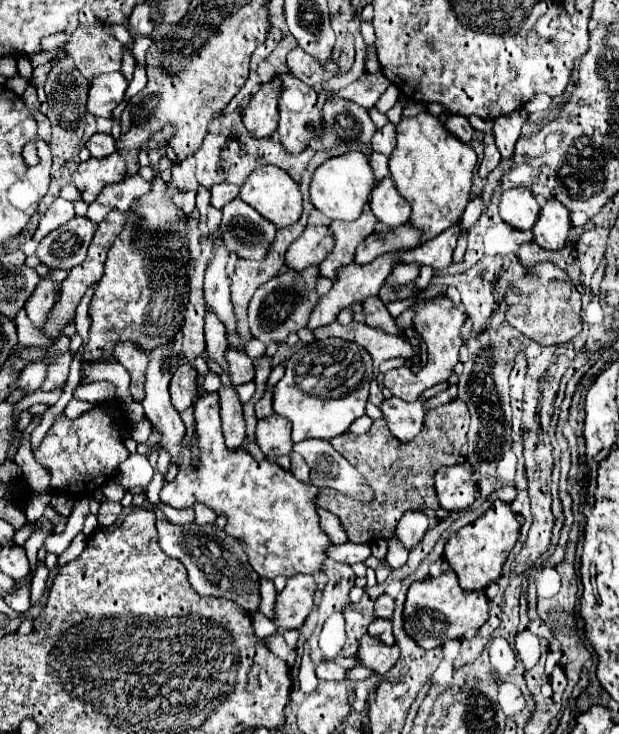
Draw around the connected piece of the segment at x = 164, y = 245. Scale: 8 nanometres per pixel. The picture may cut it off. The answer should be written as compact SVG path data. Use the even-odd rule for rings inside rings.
M165 124L165 128L155 132L147 142L145 150L155 170L155 180L151 182L151 190L131 204L125 228L107 254L105 274L97 282L89 304L91 328L81 362L117 362L115 346L125 340L149 354L157 346L171 342L183 324L183 310L189 304L187 220L181 218L183 210L167 196L167 182L159 176L159 160L167 156L165 148L173 134L175 126ZM135 224L139 232L135 232Z

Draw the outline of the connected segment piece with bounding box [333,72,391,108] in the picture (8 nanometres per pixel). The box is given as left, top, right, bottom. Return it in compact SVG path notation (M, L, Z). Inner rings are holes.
M365 72L359 80L355 80L353 84L349 84L347 88L335 92L333 96L341 98L341 100L357 102L359 106L365 106L365 108L373 108L375 102L379 100L379 96L387 90L389 84L391 82L385 78L383 72L377 72L377 74Z

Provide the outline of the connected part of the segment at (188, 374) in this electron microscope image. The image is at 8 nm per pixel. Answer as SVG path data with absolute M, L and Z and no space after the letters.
M179 364L179 368L171 378L169 392L171 392L171 404L179 412L189 408L197 400L197 370L189 364Z

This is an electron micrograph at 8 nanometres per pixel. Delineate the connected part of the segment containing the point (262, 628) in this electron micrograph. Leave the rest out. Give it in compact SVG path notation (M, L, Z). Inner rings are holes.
M255 612L255 614L253 614L253 626L255 626L255 634L257 634L257 638L265 638L265 636L277 632L275 624L273 624L267 616L263 616L261 612Z

